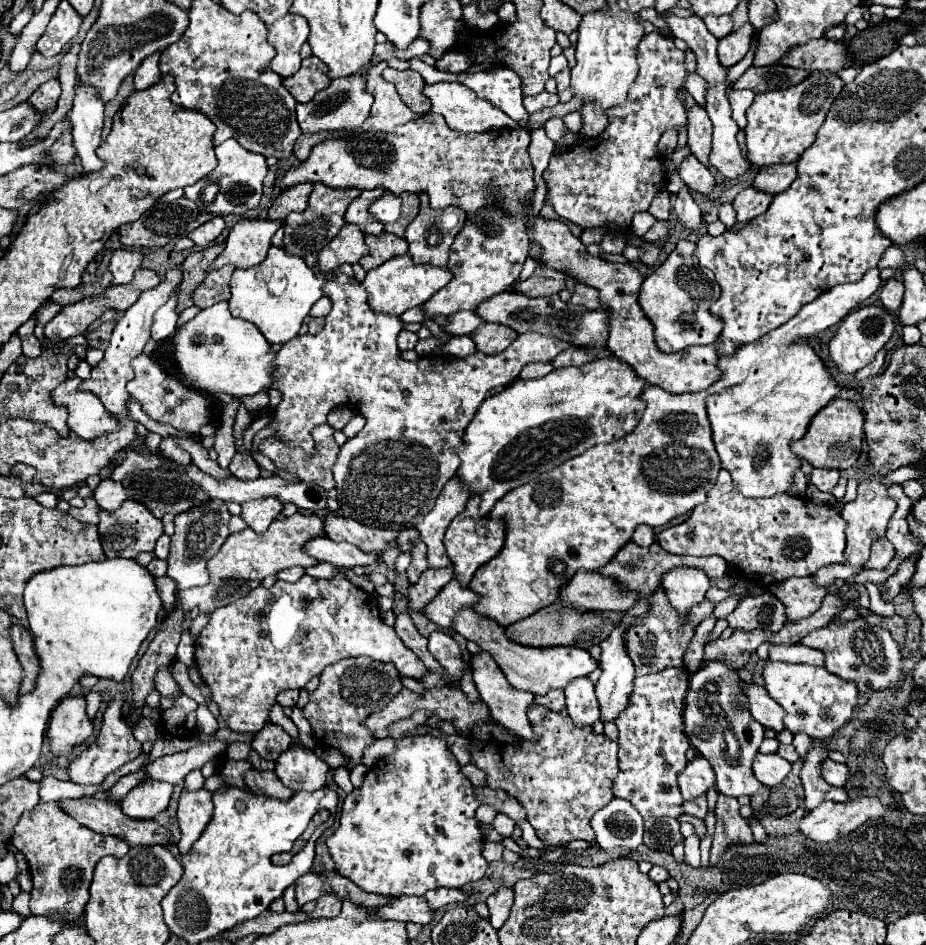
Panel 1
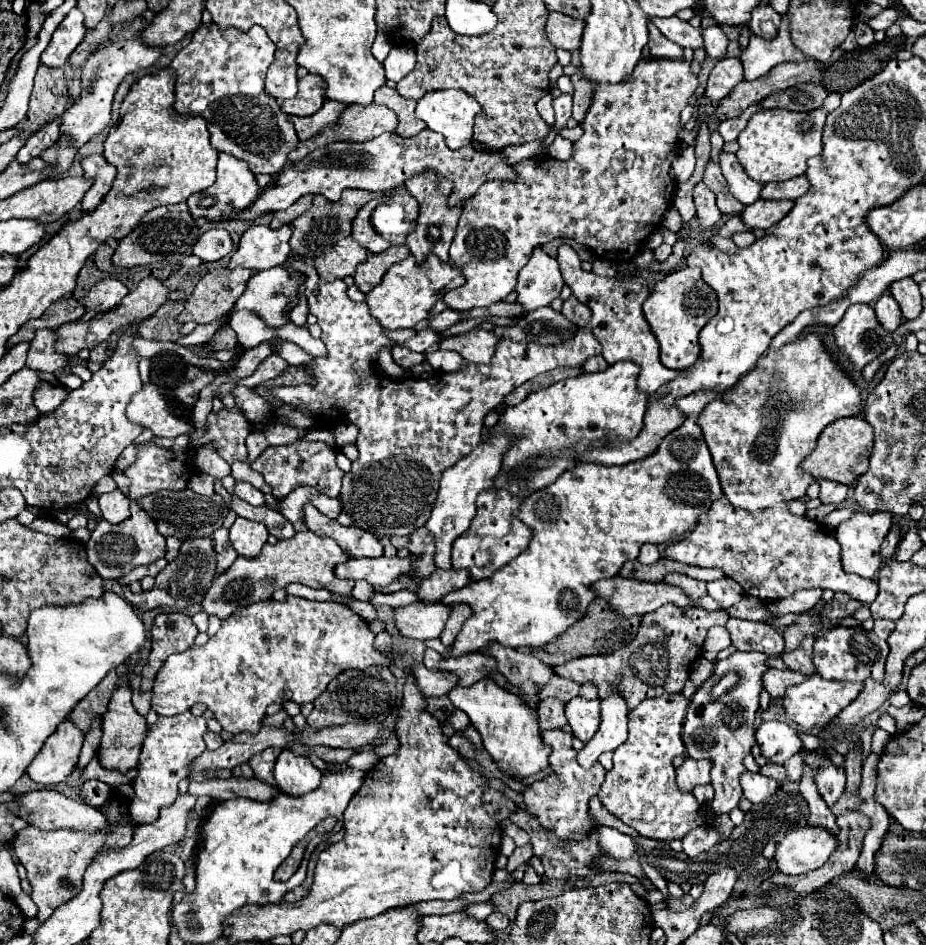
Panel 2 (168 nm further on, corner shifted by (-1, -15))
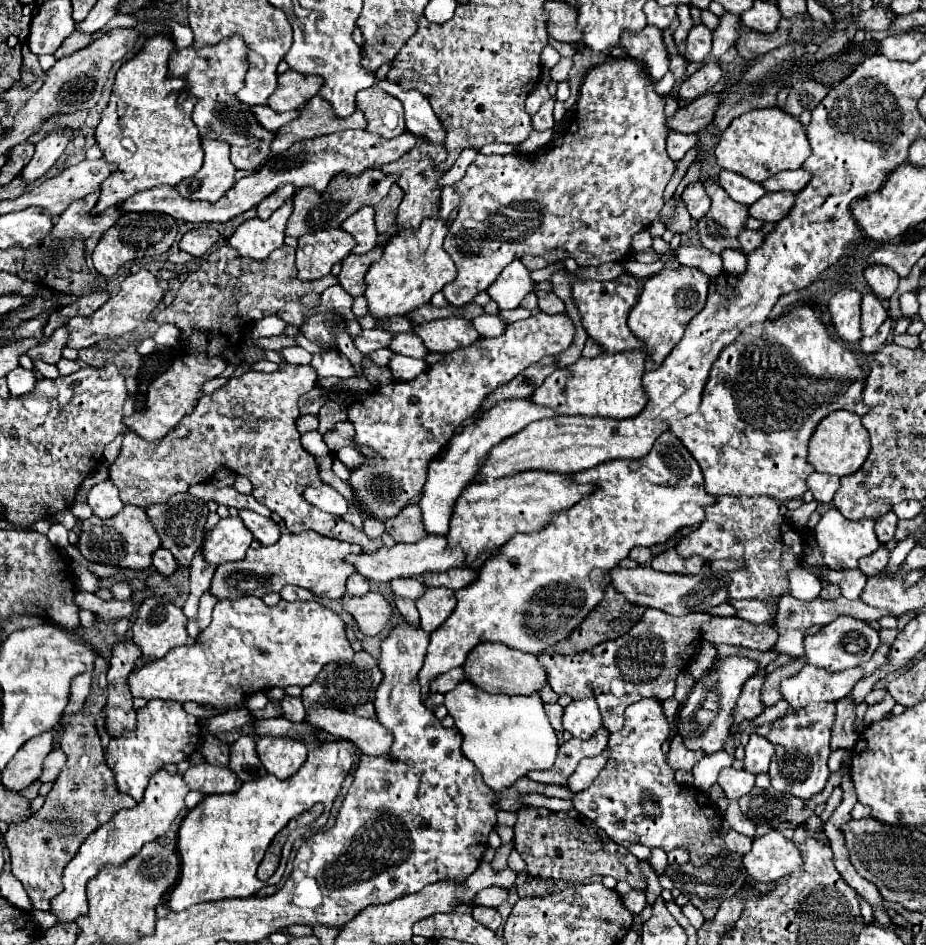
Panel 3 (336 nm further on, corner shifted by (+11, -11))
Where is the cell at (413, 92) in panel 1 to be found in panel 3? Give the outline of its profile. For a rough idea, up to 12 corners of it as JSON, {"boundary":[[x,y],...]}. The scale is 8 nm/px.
{"boundary":[[380,87],[358,91],[366,129],[386,139],[406,131],[400,99]]}

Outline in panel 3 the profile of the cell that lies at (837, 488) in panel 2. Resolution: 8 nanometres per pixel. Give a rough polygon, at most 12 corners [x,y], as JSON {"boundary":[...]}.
{"boundary":[[812,473],[806,485],[818,503],[834,499],[840,477]]}

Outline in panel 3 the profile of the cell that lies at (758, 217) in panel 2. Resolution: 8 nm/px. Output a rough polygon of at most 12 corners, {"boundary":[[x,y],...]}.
{"boundary":[[766,193],[750,217],[776,223],[792,205],[792,193]]}

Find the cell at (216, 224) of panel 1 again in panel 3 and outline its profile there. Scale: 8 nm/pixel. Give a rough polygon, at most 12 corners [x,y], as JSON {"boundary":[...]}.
{"boundary":[[194,227],[178,247],[202,257],[216,245],[220,233],[212,227]]}

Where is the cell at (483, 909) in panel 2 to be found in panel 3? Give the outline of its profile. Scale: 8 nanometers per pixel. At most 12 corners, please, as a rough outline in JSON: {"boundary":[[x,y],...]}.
{"boundary":[[486,887],[474,897],[474,907],[498,907],[506,889]]}

